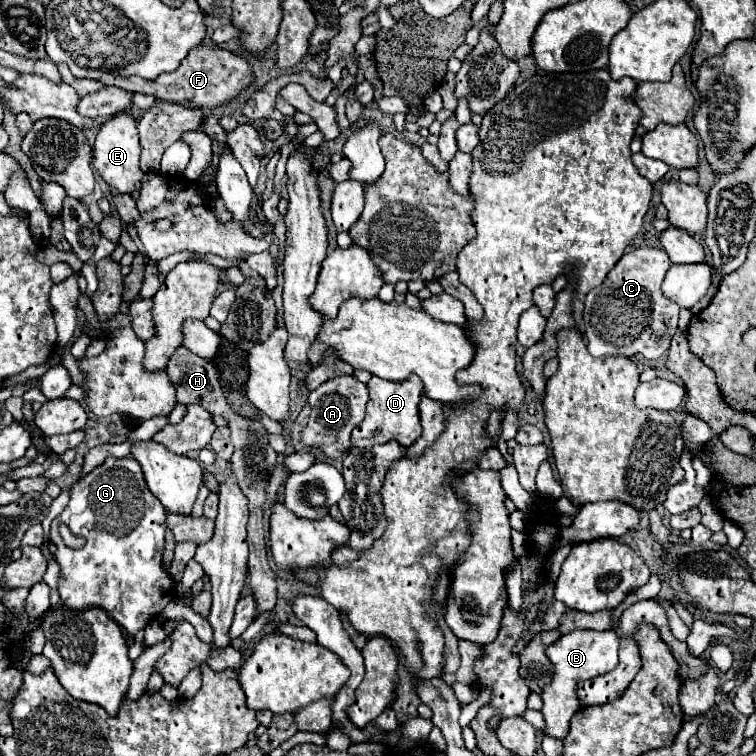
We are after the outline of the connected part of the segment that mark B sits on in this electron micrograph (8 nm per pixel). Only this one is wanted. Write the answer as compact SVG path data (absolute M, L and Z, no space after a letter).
M614 630L568 632L546 650L546 656L554 664L552 684L546 686L542 692L542 702L544 702L542 714L546 718L546 734L554 736L554 738L566 738L568 728L570 728L570 718L580 708L580 704L574 704L574 686L582 680L592 680L592 678L608 674L616 668L616 664L618 664L618 636Z

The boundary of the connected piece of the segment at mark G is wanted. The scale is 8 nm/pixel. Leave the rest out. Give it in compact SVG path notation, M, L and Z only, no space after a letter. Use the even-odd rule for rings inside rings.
M106 458L90 474L72 484L70 502L66 510L52 522L50 538L58 546L54 558L62 570L58 582L62 604L72 610L100 608L112 620L116 620L130 636L134 636L152 618L156 618L168 602L176 598L176 584L170 578L170 574L162 568L164 532L166 532L166 510L162 508L160 500L148 490L140 464L136 464L136 460L132 458L116 458L116 460ZM60 522L64 522L74 536L86 538L86 544L78 550L68 548L58 532Z

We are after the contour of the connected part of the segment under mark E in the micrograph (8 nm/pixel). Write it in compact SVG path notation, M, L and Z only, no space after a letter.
M118 114L106 124L100 126L100 132L94 142L94 168L102 176L102 180L108 184L108 188L114 188L118 194L130 194L136 186L140 186L144 172L138 164L140 158L140 144L138 144L138 128L136 120L130 114Z

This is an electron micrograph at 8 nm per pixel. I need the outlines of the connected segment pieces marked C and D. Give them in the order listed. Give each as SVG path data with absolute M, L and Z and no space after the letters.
M640 246L624 254L610 270L608 278L586 294L582 318L586 322L586 342L592 356L624 354L630 358L642 356L646 360L656 360L670 348L680 310L662 294L662 280L670 264L662 248Z
M410 376L404 382L388 382L382 378L370 378L368 390L370 390L370 400L366 408L366 418L352 432L352 446L368 448L372 444L382 444L390 440L396 440L404 448L414 444L422 434L420 410L418 410L418 404L422 398L422 380L418 380L418 376Z

